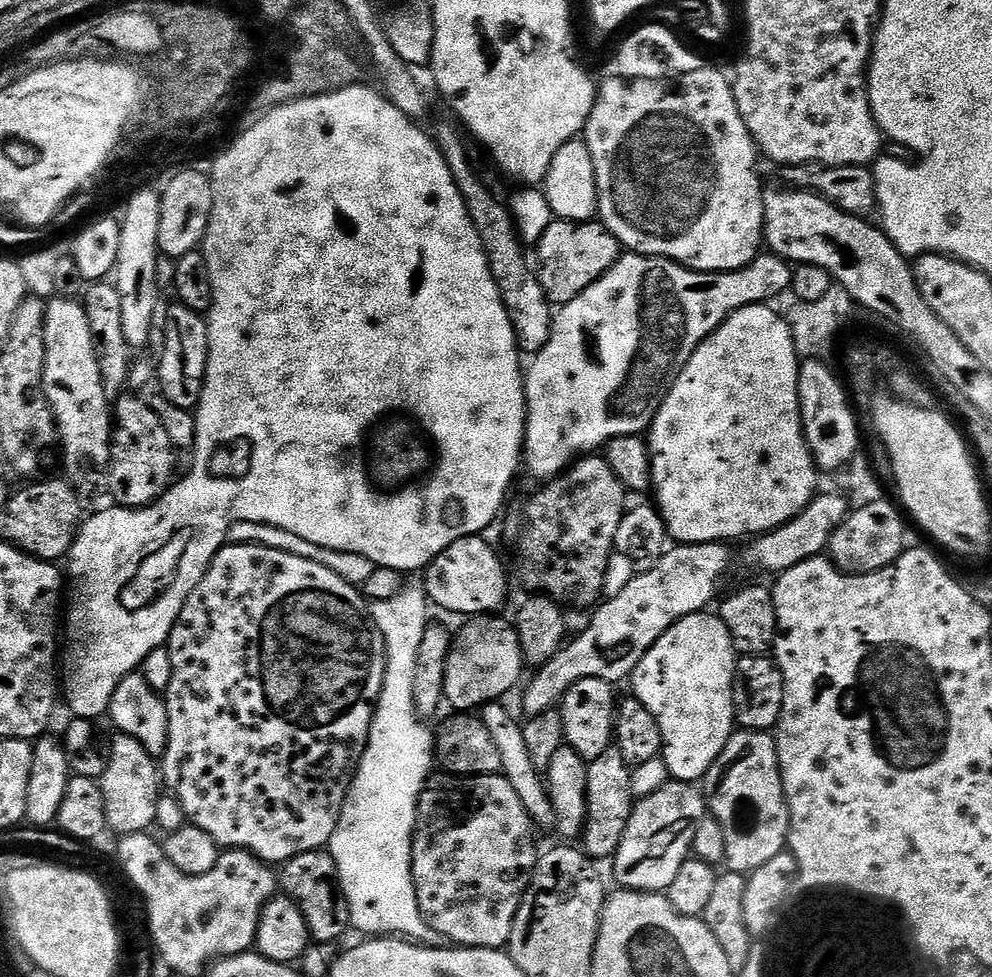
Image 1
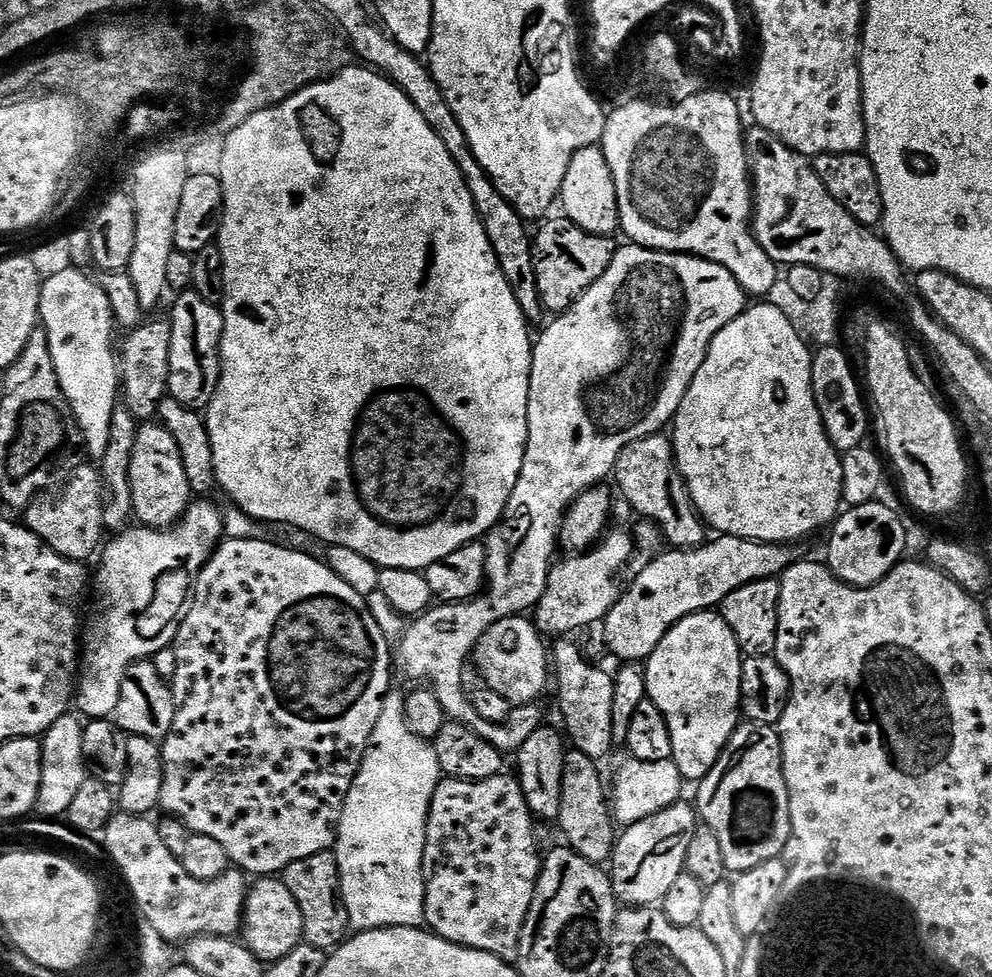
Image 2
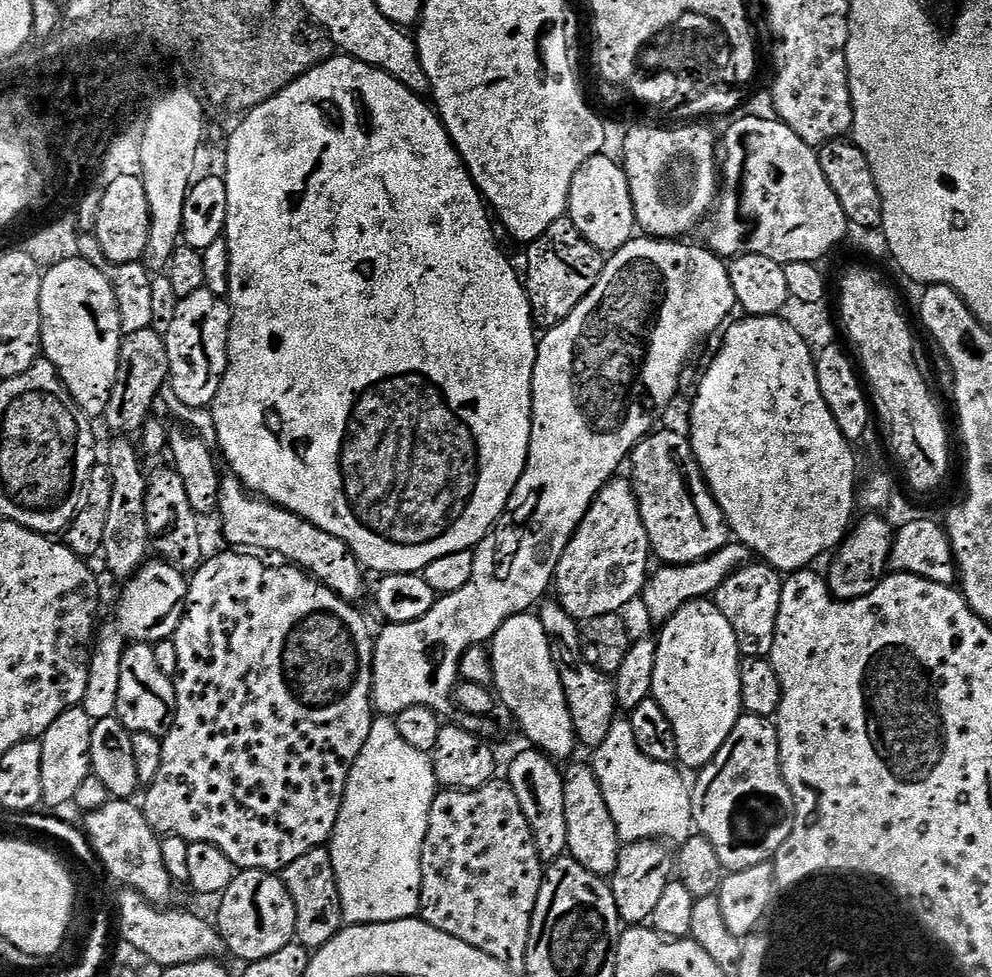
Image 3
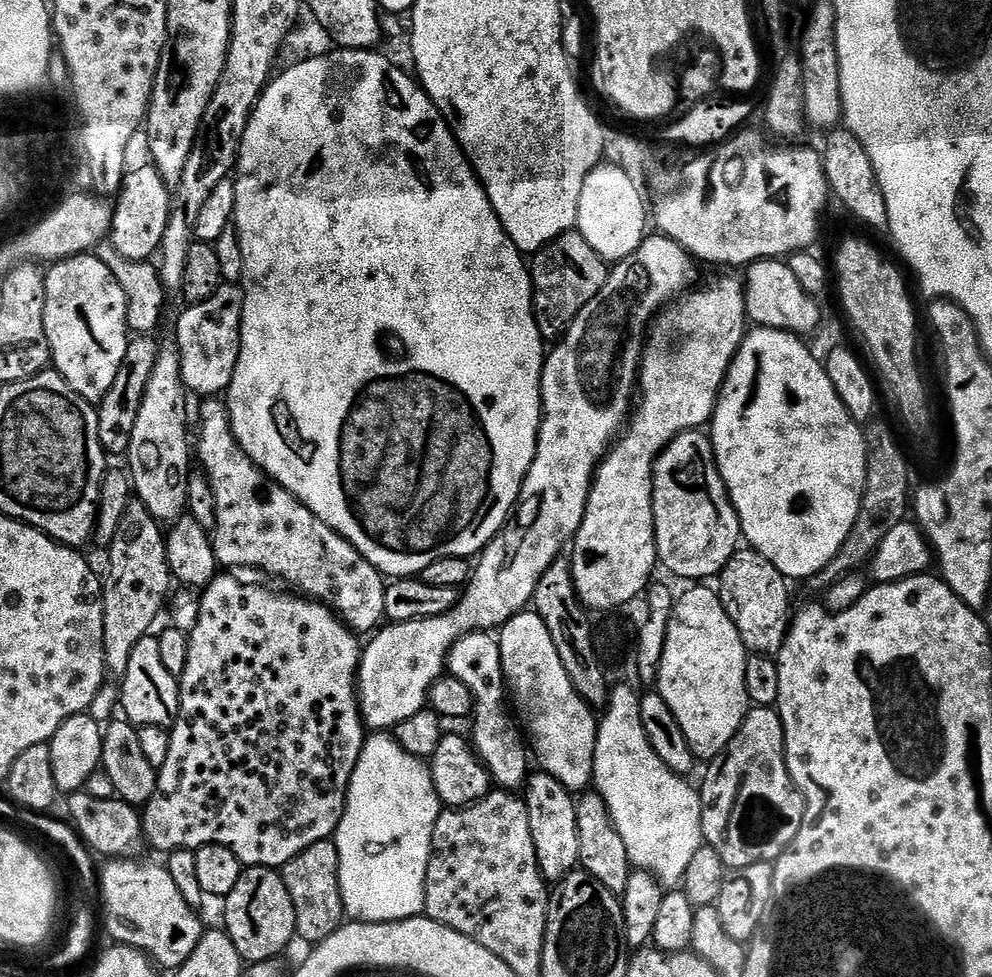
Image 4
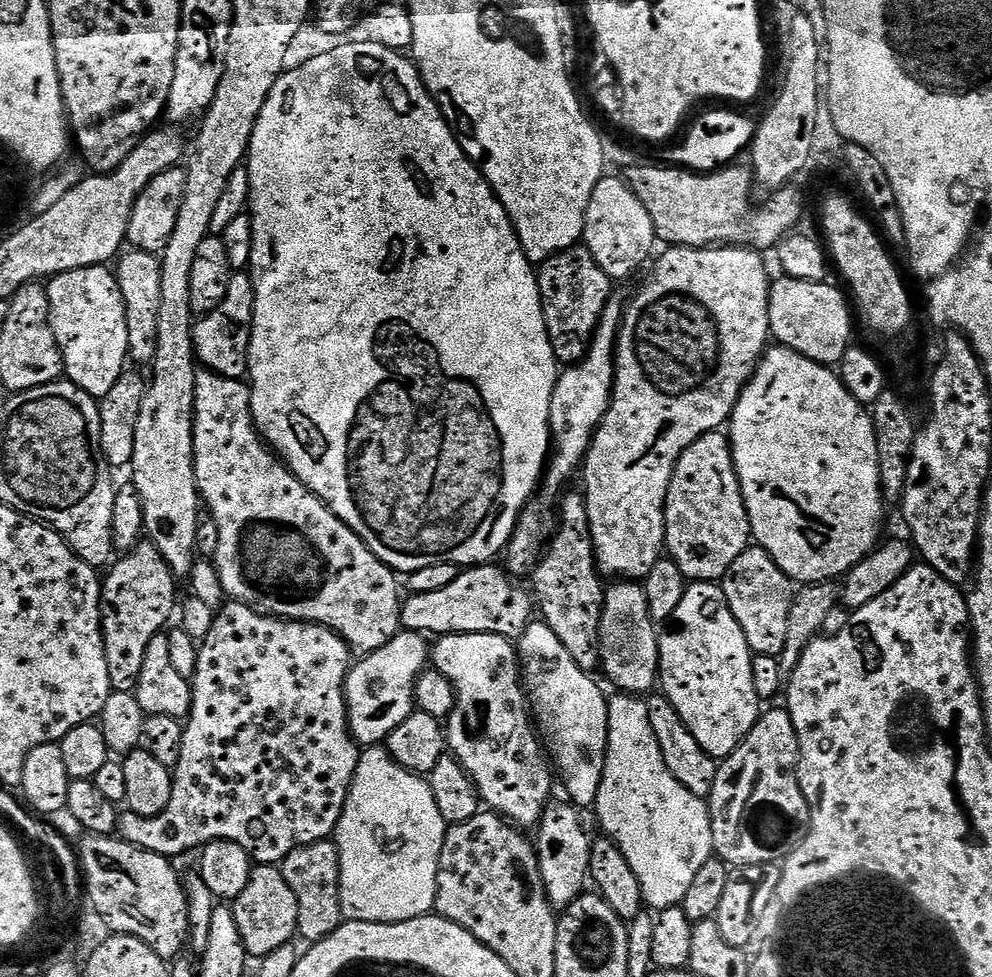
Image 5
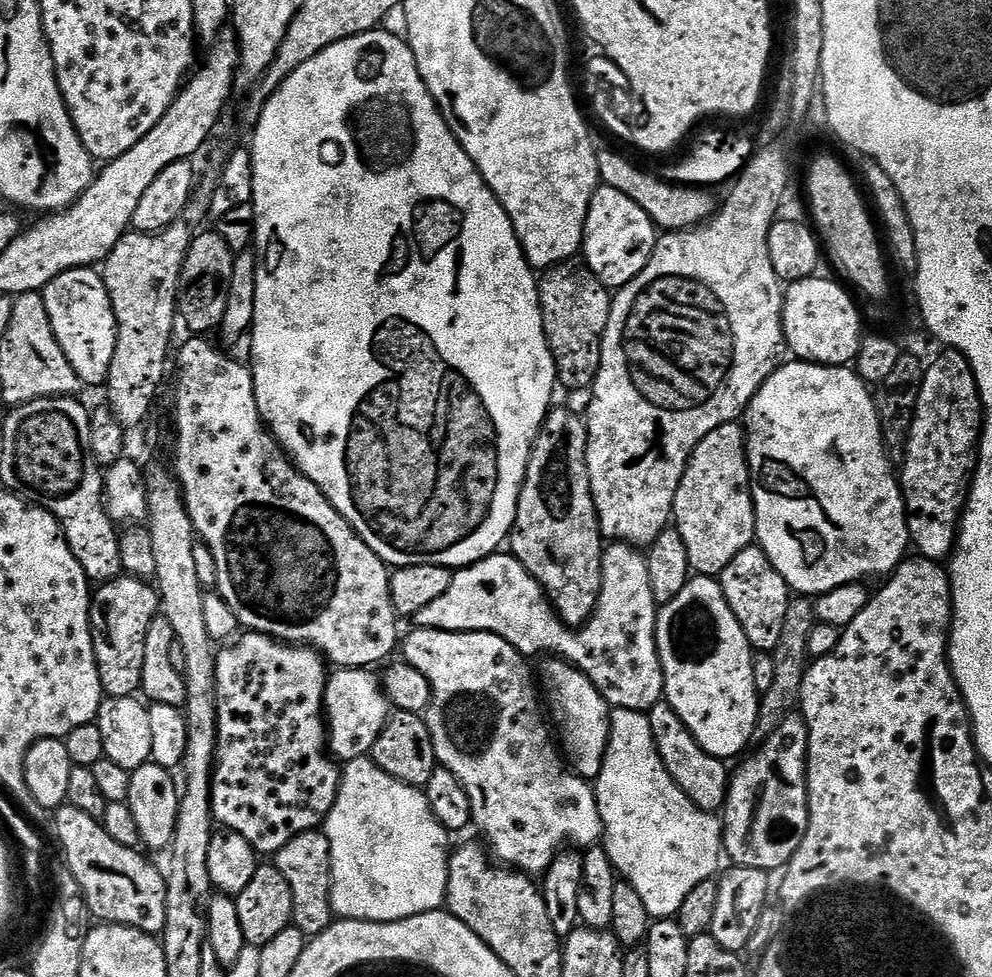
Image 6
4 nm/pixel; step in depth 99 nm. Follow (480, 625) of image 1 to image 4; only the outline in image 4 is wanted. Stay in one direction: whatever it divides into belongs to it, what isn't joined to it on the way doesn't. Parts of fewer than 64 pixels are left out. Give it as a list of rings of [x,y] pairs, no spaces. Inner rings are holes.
[[[534,610],[510,617],[499,629],[498,639],[506,692],[518,720],[520,715],[519,723],[535,763],[537,760],[537,765],[569,792],[583,793],[593,783],[597,713],[574,690],[550,630]]]

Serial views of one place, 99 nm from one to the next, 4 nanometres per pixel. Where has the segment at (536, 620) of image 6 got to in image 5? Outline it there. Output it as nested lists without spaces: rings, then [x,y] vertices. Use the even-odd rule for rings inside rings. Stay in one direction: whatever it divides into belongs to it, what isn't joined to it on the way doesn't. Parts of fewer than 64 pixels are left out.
[[[496,566],[465,567],[454,578],[454,582],[450,582],[450,586],[442,586],[442,590],[409,595],[400,605],[401,625],[407,631],[421,634],[489,632],[499,636],[518,638],[533,619],[533,597],[529,593],[527,596],[503,567],[492,567]]]

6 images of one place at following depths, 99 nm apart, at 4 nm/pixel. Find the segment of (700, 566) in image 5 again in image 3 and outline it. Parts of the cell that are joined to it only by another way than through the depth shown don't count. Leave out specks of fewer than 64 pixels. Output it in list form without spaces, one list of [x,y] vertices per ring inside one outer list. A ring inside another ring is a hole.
[[[656,430],[645,436],[632,449],[630,479],[636,490],[636,501],[640,503],[642,522],[648,531],[648,541],[652,543],[655,559],[660,559],[659,563],[664,566],[693,564],[718,550],[722,550],[730,543],[728,519],[724,516],[724,511],[718,506],[718,502],[712,497],[712,491],[708,488],[704,472],[697,464],[695,454],[692,453],[691,439],[685,433],[683,436],[680,432],[660,431]]]

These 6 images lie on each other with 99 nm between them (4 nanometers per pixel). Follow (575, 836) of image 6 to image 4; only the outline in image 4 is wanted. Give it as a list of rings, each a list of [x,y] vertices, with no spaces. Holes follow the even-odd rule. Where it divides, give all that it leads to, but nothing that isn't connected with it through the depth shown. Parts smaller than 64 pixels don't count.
[[[474,631],[468,636],[461,637],[448,652],[446,668],[451,675],[457,676],[467,686],[472,695],[470,744],[475,755],[501,789],[519,789],[530,772],[530,767],[528,768],[530,752],[526,747],[525,737],[514,723],[509,705],[506,703],[499,639],[491,631]]]

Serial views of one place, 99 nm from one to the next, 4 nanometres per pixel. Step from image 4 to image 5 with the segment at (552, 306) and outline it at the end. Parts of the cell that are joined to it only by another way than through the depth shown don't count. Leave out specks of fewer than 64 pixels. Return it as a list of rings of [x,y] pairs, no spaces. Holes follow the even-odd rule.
[[[583,246],[567,248],[564,252],[555,252],[553,256],[549,256],[539,265],[538,279],[540,301],[552,349],[561,365],[571,366],[583,360],[585,352],[588,351],[604,307],[613,295],[613,281]]]

